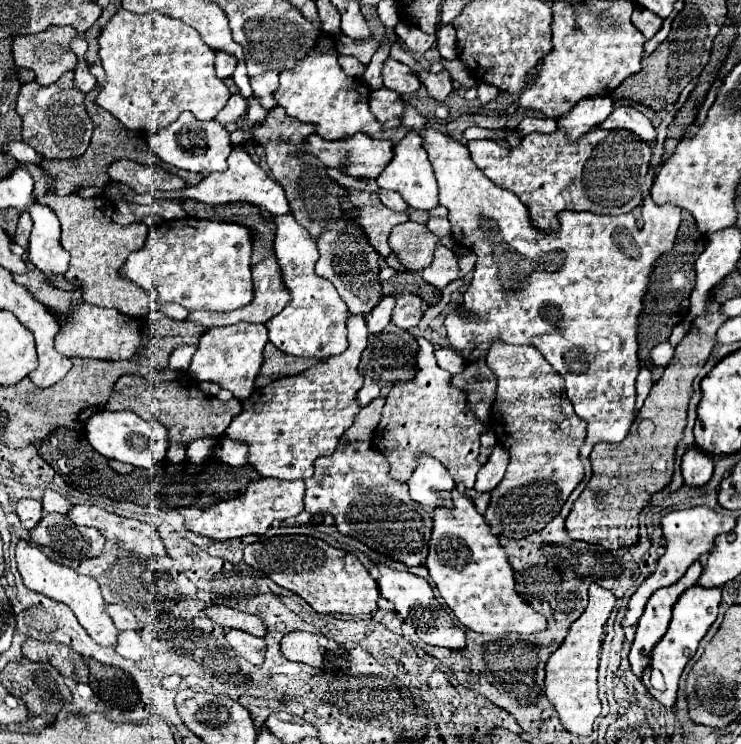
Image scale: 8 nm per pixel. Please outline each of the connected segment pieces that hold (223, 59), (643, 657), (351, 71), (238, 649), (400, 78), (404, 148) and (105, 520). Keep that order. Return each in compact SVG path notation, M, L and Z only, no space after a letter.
M216 52L214 66L216 66L216 76L228 78L228 76L232 76L234 70L236 70L236 58L230 56L230 54L226 54L226 52Z
M696 560L696 564L692 564L692 568L688 568L688 572L676 584L668 588L660 588L650 596L644 614L636 624L636 638L630 648L630 666L636 676L642 674L642 670L650 660L654 644L660 640L660 636L664 636L670 624L674 602L684 590L688 590L698 582L700 572L702 572L702 564Z
M342 56L342 68L348 76L354 76L354 78L356 76L362 78L362 74L364 74L364 66L354 56Z
M226 630L226 640L232 646L232 650L246 658L252 664L262 664L264 662L264 654L266 654L266 644L262 638L256 638L248 632L242 630Z
M386 58L382 68L384 86L398 92L398 94L410 94L420 88L418 76L402 62L396 62L394 58Z
M404 100L404 116L400 118L402 120L402 126L408 130L406 136L394 144L394 156L390 160L390 164L384 168L384 172L376 178L378 186L380 188L386 188L386 190L394 190L398 192L410 208L416 208L416 210L430 210L434 206L438 206L438 184L436 184L436 178L434 178L434 172L432 172L432 166L428 162L428 156L424 152L424 138L422 138L422 130L428 128L428 120L424 116L420 116L420 112Z
M80 504L72 506L66 516L72 518L74 524L92 526L100 530L106 536L106 540L112 540L130 552L144 554L144 556L164 556L166 554L158 530L146 522L122 518L98 506L80 506Z

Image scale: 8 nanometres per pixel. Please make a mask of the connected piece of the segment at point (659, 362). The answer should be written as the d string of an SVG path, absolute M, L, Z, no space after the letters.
M664 342L664 344L656 344L652 350L650 350L650 360L654 366L668 366L670 360L672 360L672 354L674 354L674 348Z

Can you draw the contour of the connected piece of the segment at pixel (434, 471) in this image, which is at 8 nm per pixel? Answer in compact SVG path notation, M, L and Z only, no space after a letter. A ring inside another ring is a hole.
M424 454L416 456L416 468L408 480L412 500L428 508L436 508L436 506L452 508L450 490L454 488L454 484L456 482L452 480L450 472L432 456L424 456ZM432 490L438 490L440 494L434 494Z

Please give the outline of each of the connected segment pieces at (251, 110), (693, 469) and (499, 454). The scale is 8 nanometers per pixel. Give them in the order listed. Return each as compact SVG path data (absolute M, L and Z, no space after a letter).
M248 98L248 112L244 114L242 120L244 120L248 126L252 126L252 124L264 120L264 116L266 116L266 110L260 106L260 102L254 100L254 98Z
M696 446L686 448L682 456L682 476L686 484L704 486L712 478L712 470L714 470L712 456L704 456L704 452L700 452L700 448Z
M501 445L494 446L488 462L478 472L478 480L476 480L474 490L476 492L490 492L490 490L494 490L500 484L500 480L504 478L508 460L510 460L508 451L504 450Z

